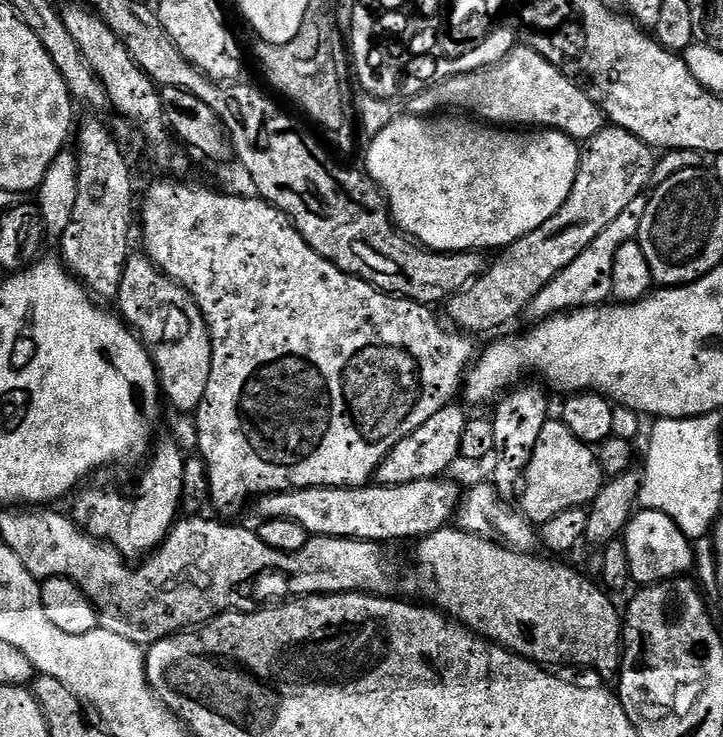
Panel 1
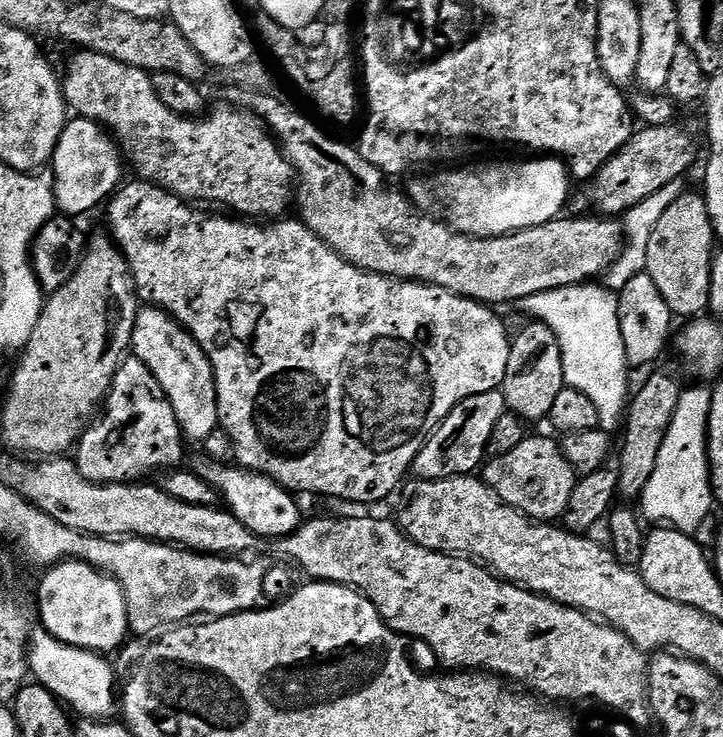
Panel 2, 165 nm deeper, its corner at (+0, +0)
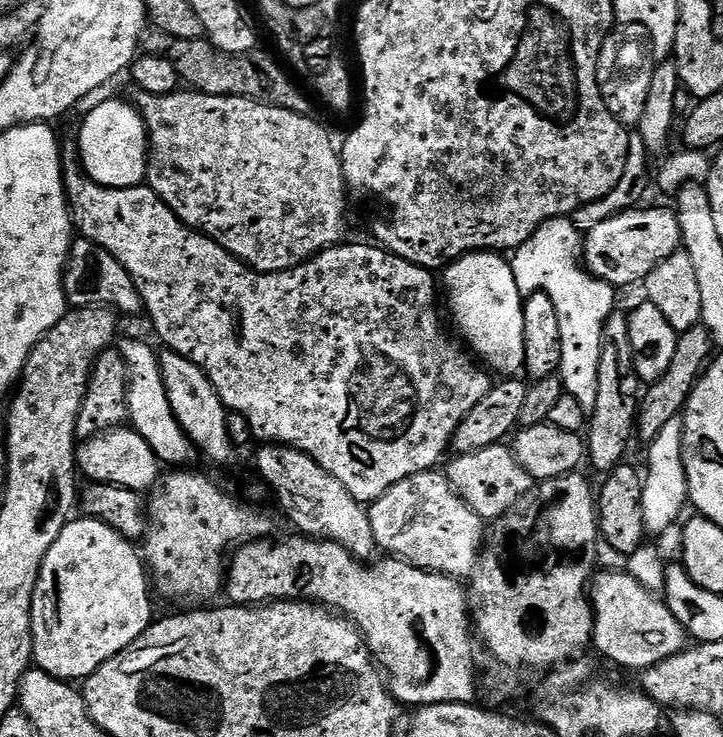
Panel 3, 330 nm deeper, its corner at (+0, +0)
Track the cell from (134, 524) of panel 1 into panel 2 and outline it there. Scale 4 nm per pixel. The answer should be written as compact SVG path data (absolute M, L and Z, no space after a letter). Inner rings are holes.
M128 354L118 366L112 384L108 387L102 411L89 423L80 435L80 439L76 441L74 459L82 478L99 484L130 484L151 477L148 476L151 472L179 469L183 465L180 463L184 460L184 443L186 443L185 434L174 414L174 406L170 406L166 398L166 390L162 390L158 378L154 378L150 366L146 366L142 358Z

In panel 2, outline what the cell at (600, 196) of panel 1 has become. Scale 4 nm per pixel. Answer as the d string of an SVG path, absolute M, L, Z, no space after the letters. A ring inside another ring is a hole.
M679 123L671 124L653 124L644 126L633 131L630 142L626 142L626 146L622 146L622 150L618 150L618 154L614 154L600 167L600 172L594 178L596 184L596 194L594 193L594 204L600 207L605 217L620 218L624 213L629 212L634 206L638 206L638 202L642 202L650 194L658 194L658 190L662 190L662 186L666 186L666 182L674 182L675 180L687 177L687 172L691 170L692 163L696 160L696 140L684 128L679 128Z

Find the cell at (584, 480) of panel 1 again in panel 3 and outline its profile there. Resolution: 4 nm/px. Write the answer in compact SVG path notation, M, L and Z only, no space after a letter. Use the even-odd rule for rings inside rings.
M507 443L491 444L477 452L456 454L451 458L453 460L450 461L451 459L449 459L447 461L447 464L449 463L448 468L446 467L446 475L450 486L470 506L470 510L474 510L474 514L478 514L485 522L495 522L499 516L505 516L534 487L531 474L516 461L516 456Z

